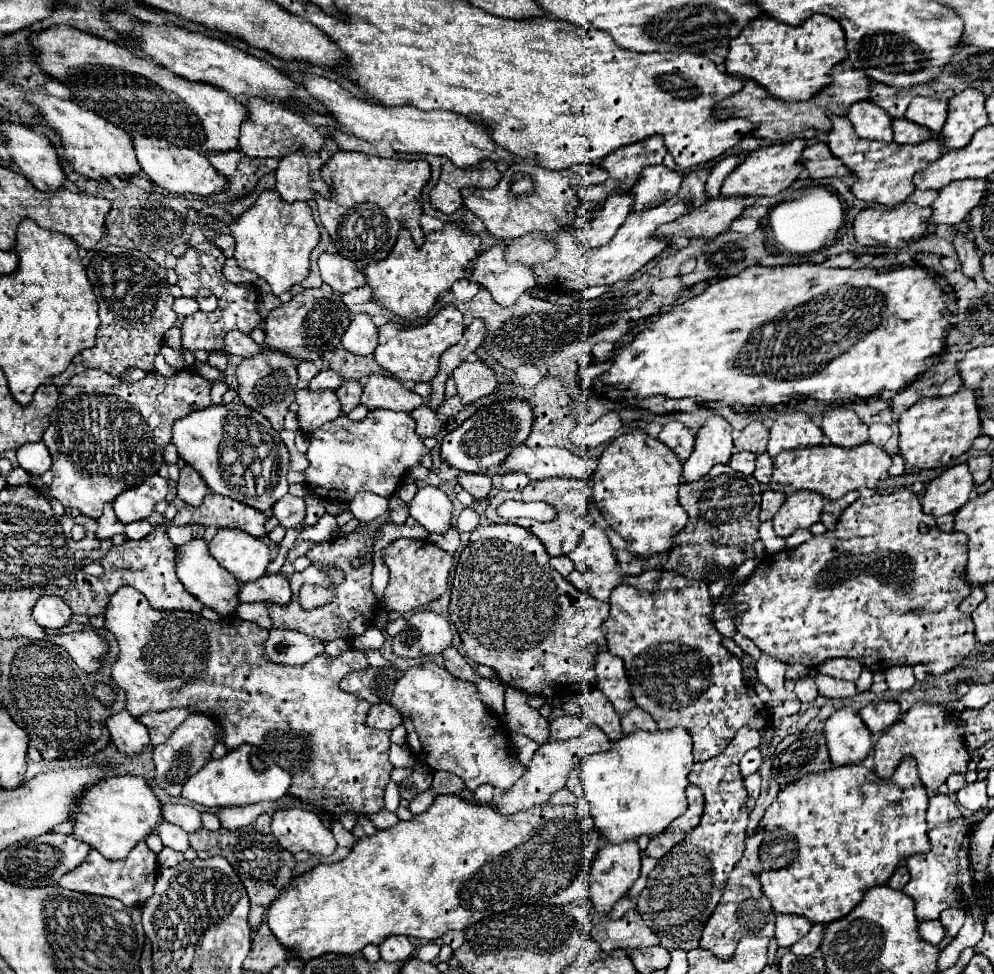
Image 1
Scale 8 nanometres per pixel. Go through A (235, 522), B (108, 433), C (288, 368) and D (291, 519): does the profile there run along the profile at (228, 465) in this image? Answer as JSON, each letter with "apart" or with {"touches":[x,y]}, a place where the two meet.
{"A":{"touches":[238,501]},"B":{"touches":[184,416]},"C":{"touches":[260,415]},"D":{"touches":[277,501]}}

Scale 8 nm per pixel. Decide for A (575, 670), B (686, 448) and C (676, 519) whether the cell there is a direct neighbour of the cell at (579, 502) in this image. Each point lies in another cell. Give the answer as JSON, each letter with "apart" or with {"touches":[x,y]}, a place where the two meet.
{"A":{"touches":[533,534]},"B":"apart","C":{"touches":[592,491]}}

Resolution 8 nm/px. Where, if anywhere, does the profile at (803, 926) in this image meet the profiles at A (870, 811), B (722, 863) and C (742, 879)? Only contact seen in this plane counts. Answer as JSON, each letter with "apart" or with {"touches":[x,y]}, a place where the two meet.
{"A":{"touches":[796,915]},"B":"apart","C":{"touches":[774,927]}}

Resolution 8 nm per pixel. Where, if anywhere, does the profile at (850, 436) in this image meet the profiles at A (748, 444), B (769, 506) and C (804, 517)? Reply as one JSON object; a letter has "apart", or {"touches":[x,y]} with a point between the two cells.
{"A":"apart","B":"apart","C":"apart"}

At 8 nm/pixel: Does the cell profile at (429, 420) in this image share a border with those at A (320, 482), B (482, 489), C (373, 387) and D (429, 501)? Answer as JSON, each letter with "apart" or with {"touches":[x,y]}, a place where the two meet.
{"A":{"touches":[414,427]},"B":"apart","C":{"touches":[417,408]},"D":"apart"}

